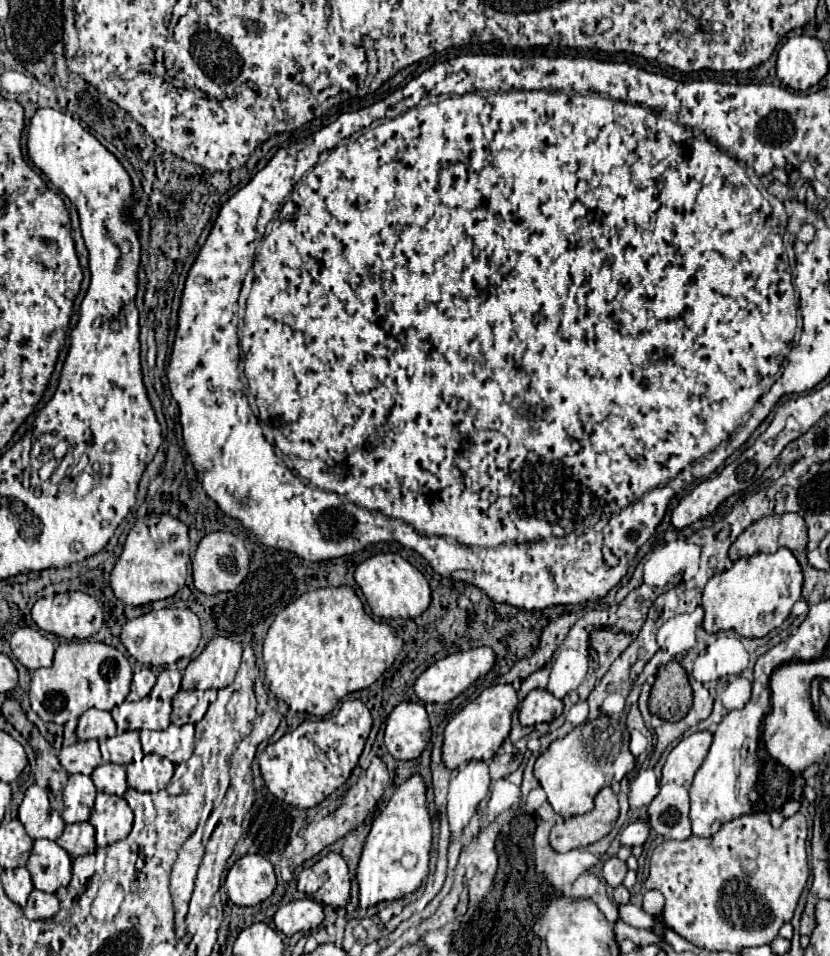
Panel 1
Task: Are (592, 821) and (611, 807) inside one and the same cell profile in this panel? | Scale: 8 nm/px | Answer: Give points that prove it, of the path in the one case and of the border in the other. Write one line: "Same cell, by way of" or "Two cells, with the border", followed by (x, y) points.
Same cell, by way of (603, 818)

